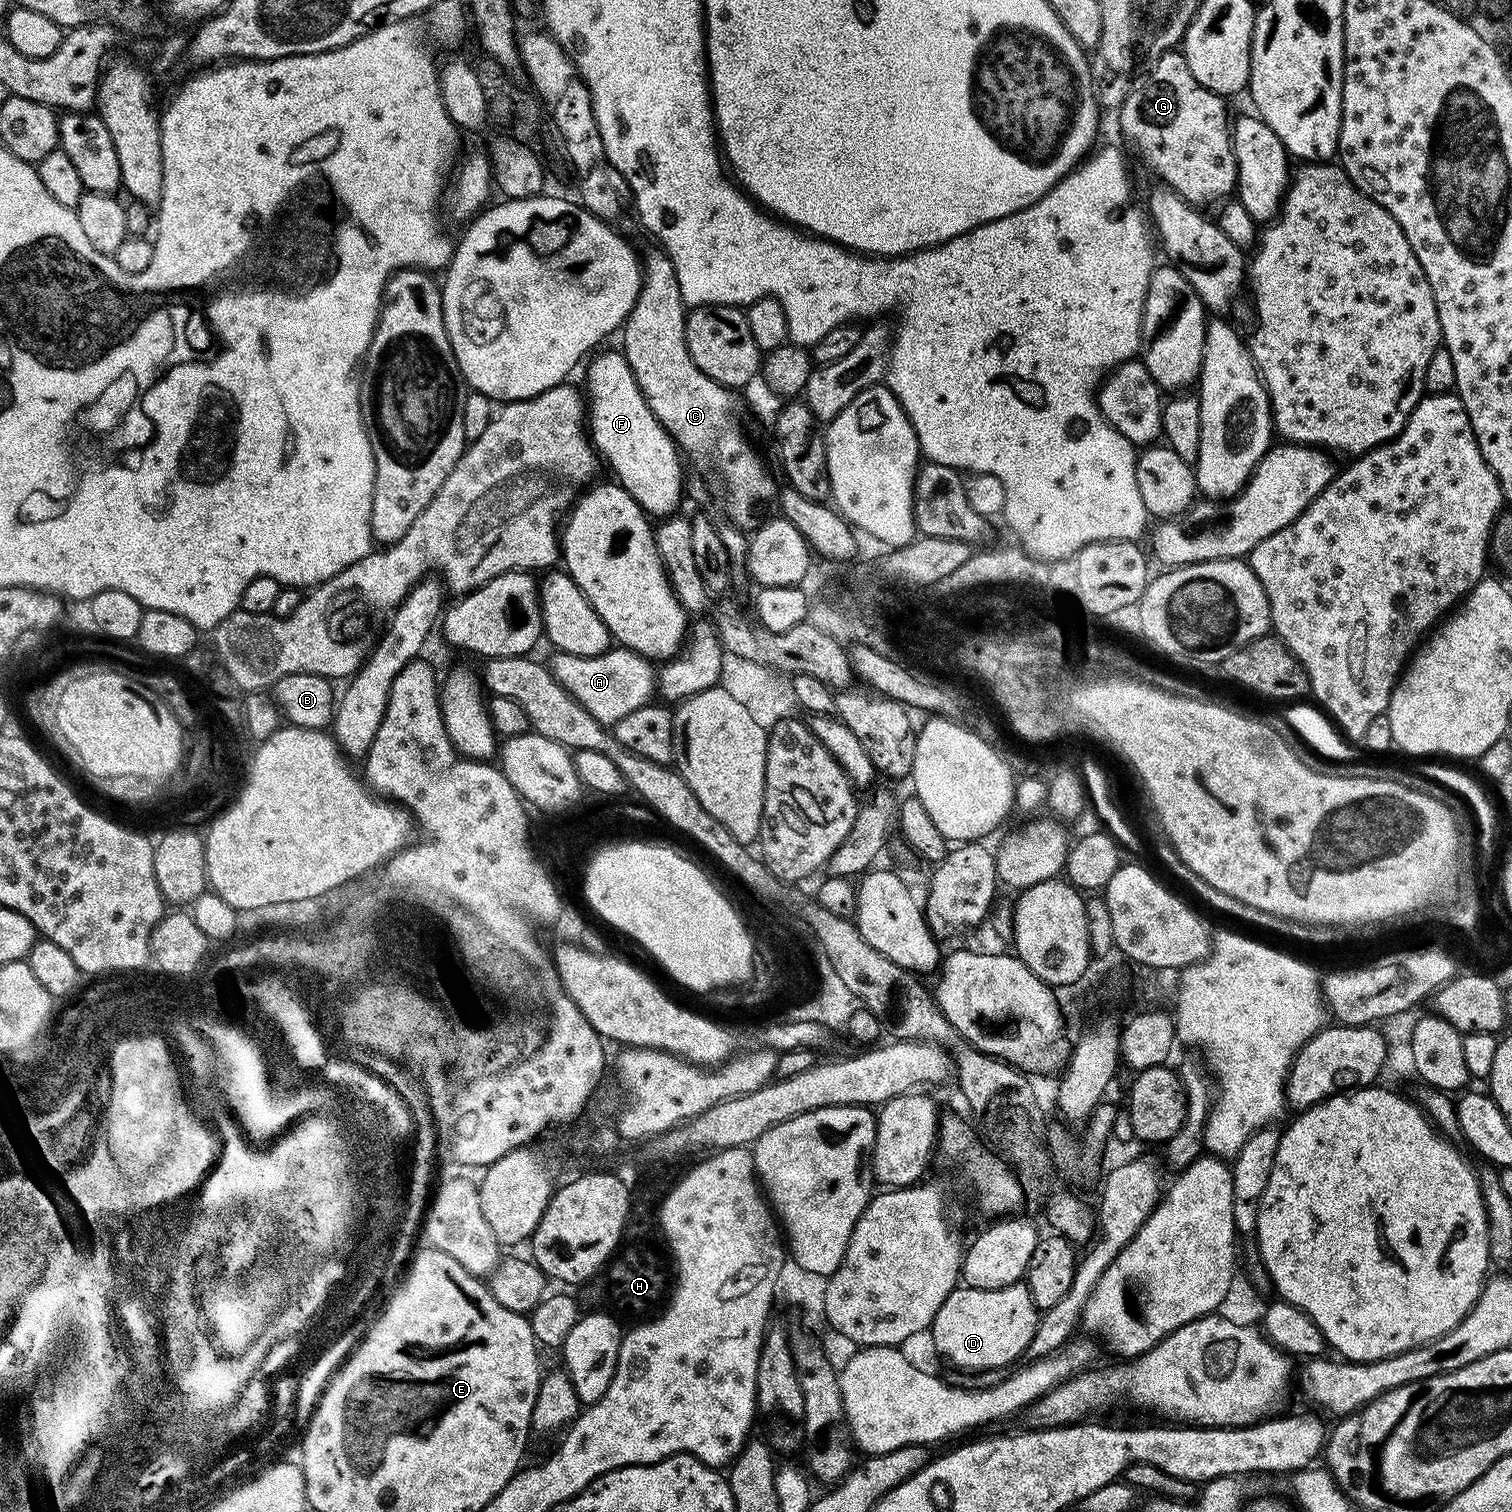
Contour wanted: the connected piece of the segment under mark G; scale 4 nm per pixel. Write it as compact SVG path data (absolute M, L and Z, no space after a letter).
M1173 50L1165 56L1159 56L1147 69L1143 79L1123 99L1120 128L1124 131L1125 138L1132 140L1137 154L1144 159L1145 166L1160 179L1157 181L1163 182L1193 206L1205 206L1211 200L1233 195L1236 187L1236 159L1232 149L1230 115L1228 116L1228 108L1224 105L1227 104L1225 97L1206 90L1206 86L1202 86L1198 78L1190 74L1190 66L1186 66L1183 54Z

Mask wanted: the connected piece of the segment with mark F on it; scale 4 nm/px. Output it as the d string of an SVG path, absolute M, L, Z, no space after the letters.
M623 351L595 356L591 357L592 365L588 368L586 391L586 431L592 447L602 457L603 463L612 467L617 476L613 477L620 487L626 489L641 508L664 508L668 496L678 495L686 484L686 476L680 473L678 445L644 401L644 394Z

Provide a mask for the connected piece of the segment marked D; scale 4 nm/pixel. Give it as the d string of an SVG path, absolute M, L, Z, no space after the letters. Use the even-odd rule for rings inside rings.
M1019 1283L994 1290L958 1286L950 1298L942 1302L942 1310L938 1310L932 1323L930 1337L933 1346L954 1367L975 1374L991 1368L1015 1365L1015 1360L1019 1361L1023 1357L1026 1346L1030 1346L1030 1338L1034 1338L1035 1324L1040 1318L1041 1313L1034 1306L1034 1298L1030 1298L1030 1290ZM992 1304L996 1307L996 1324L992 1324ZM1024 1308L1030 1313L1029 1316L1024 1313Z

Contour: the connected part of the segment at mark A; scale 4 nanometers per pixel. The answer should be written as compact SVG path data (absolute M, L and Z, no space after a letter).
M612 646L597 656L575 656L562 651L557 651L555 655L550 661L552 676L573 699L605 726L614 726L626 718L626 714L649 703L657 691L658 672L653 661L631 652L629 648Z

